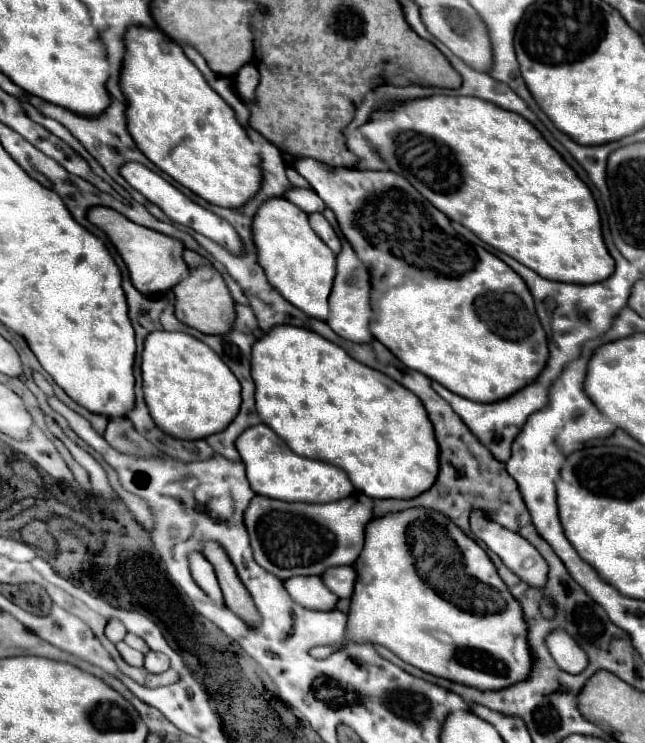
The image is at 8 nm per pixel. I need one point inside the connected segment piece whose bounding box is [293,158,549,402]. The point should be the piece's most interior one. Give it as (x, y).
(475, 331)

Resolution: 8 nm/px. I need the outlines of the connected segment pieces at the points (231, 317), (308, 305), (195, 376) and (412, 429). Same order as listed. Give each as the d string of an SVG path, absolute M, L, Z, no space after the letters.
M185 250L183 258L189 266L189 276L173 288L177 298L175 316L203 334L227 334L235 322L235 300L231 298L223 276L209 264L209 260L205 260L193 250Z
M271 198L255 214L253 234L259 250L259 264L265 268L269 282L283 294L283 298L287 298L307 316L327 320L327 300L335 278L335 254L313 232L309 214L285 198Z
M151 332L143 350L143 392L155 424L173 438L199 440L227 428L241 406L241 384L227 364L187 332Z
M275 326L275 330L271 330L269 334L265 334L261 340L255 342L253 346L253 358L251 358L251 374L255 378L255 400L257 400L257 412L263 420L263 424L267 424L271 430L275 430L275 434L279 434L287 446L291 446L291 450L299 456L305 458L313 458L313 460L323 460L327 464L339 466L341 470L347 472L349 480L353 482L355 490L367 494L369 498L399 498L399 500L409 500L415 498L419 494L423 494L425 490L429 490L437 478L439 472L439 444L435 440L433 434L433 426L427 418L427 412L423 410L421 400L407 388L403 388L399 382L395 382L393 378L389 378L383 372L377 372L361 362L357 362L355 358L351 358L343 348L335 346L333 342L325 340L323 336L311 332L311 330L303 330L303 328L295 328L295 326Z

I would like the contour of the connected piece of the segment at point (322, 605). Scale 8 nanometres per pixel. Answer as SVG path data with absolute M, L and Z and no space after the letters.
M296 576L285 582L287 592L295 602L311 610L335 610L337 596L323 584L323 578L315 576Z

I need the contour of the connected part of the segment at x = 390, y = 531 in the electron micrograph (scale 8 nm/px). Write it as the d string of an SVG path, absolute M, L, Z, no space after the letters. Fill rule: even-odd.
M411 508L405 512L387 514L383 518L371 520L367 524L363 554L359 556L359 562L355 562L353 568L357 570L359 578L351 598L351 612L349 612L349 626L347 626L349 640L375 642L375 644L387 646L403 662L427 674L433 674L451 682L459 682L477 690L503 690L531 676L533 658L531 658L531 646L527 640L527 622L519 600L499 578L497 568L489 560L485 550L469 536L465 536L443 514L423 510L423 508ZM461 556L465 562L465 576L471 576L473 580L463 580L463 562L457 562L457 558L461 560Z

